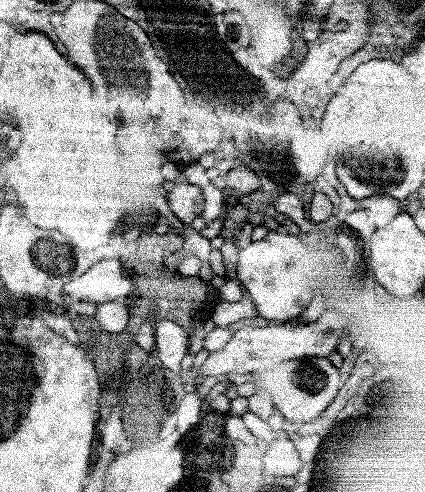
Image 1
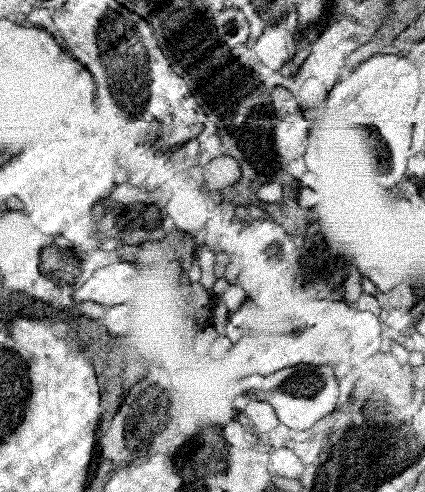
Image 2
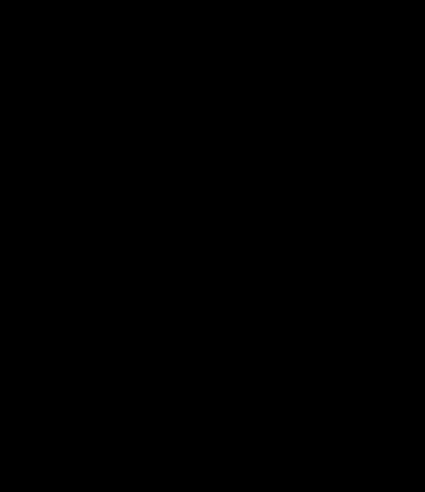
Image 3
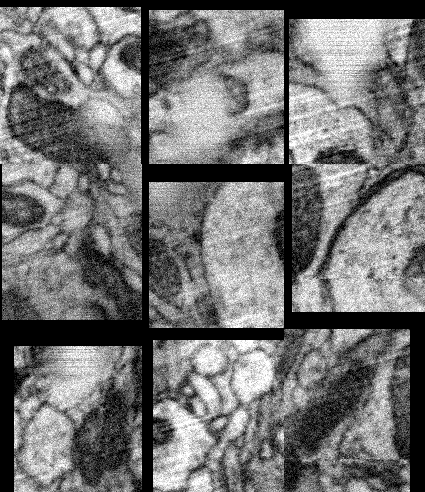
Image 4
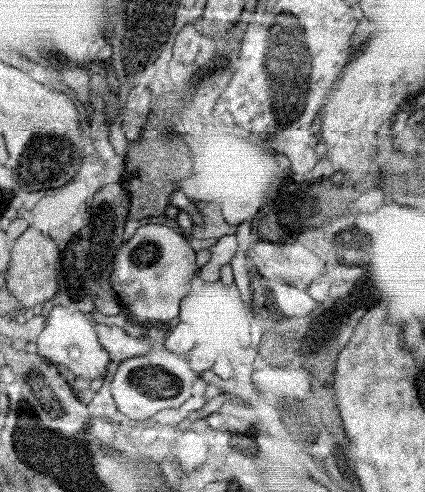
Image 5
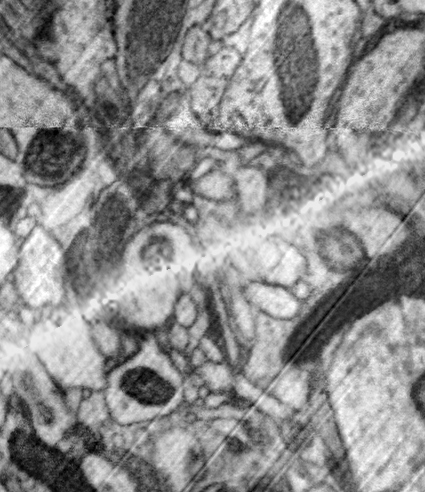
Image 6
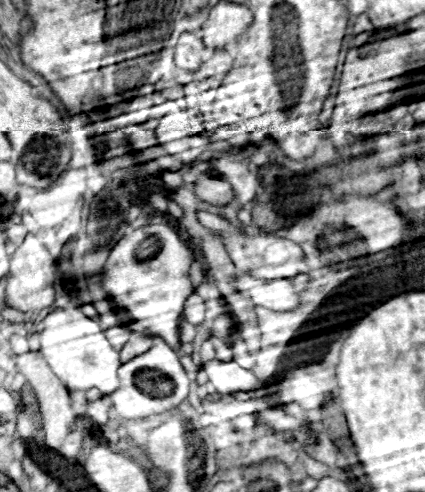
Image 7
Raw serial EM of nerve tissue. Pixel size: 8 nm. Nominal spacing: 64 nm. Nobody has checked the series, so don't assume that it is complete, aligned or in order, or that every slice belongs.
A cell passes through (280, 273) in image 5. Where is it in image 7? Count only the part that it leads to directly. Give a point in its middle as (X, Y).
(266, 257)

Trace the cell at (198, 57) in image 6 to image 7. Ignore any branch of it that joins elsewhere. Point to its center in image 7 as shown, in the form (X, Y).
(187, 55)

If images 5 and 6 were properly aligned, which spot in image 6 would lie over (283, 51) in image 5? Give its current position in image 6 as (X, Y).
(291, 47)

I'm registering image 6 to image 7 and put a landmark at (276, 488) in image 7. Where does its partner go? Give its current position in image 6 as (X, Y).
(268, 491)

